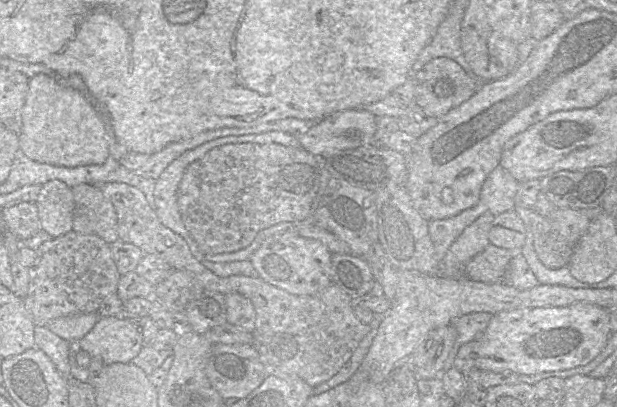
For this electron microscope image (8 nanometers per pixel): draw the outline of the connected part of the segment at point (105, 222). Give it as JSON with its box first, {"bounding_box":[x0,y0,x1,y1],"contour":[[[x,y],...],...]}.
{"bounding_box":[71,184,117,244],"contour":[[[87,184],[71,189],[75,202],[72,231],[99,236],[108,244],[117,241],[117,214],[101,189]]]}

